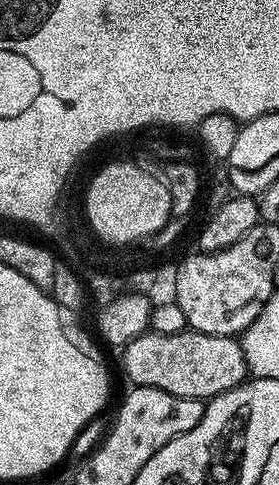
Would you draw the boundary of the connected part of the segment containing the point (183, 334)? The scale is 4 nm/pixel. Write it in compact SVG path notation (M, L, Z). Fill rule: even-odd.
M188 328L174 334L154 334L152 332L141 334L123 347L123 354L125 354L125 374L130 378L133 386L159 388L163 392L171 392L171 396L208 400L240 386L250 377L245 353L236 337L211 336Z

